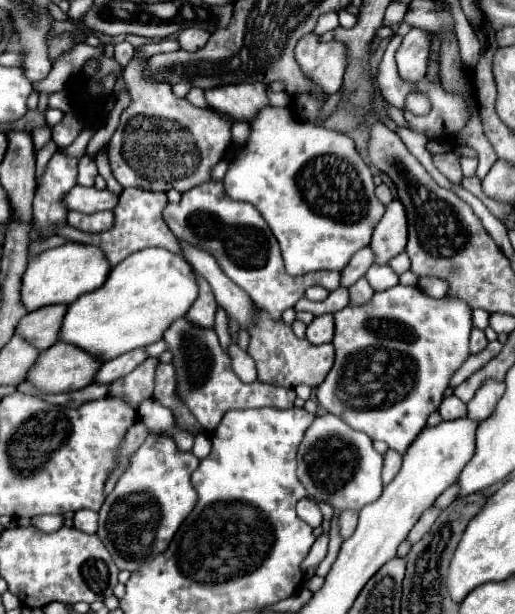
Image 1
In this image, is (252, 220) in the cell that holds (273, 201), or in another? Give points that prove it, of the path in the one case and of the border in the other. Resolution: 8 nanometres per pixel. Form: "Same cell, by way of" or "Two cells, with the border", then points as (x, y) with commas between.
Two cells, with the border (223, 181), (224, 190), (232, 200), (253, 204), (260, 211), (264, 220), (268, 223), (272, 234), (274, 234), (278, 241), (285, 264)

